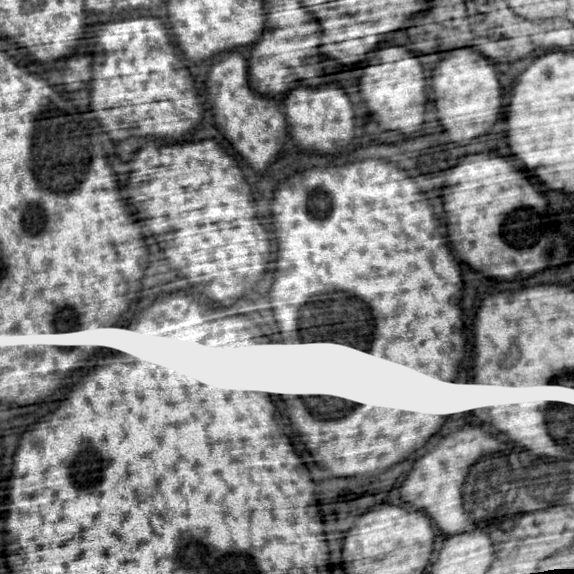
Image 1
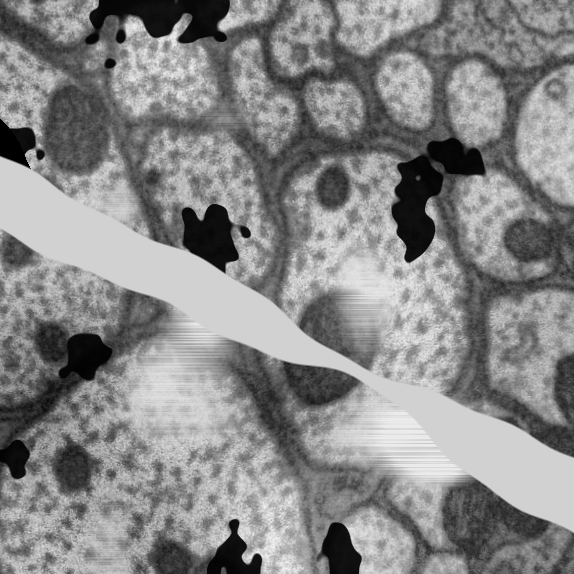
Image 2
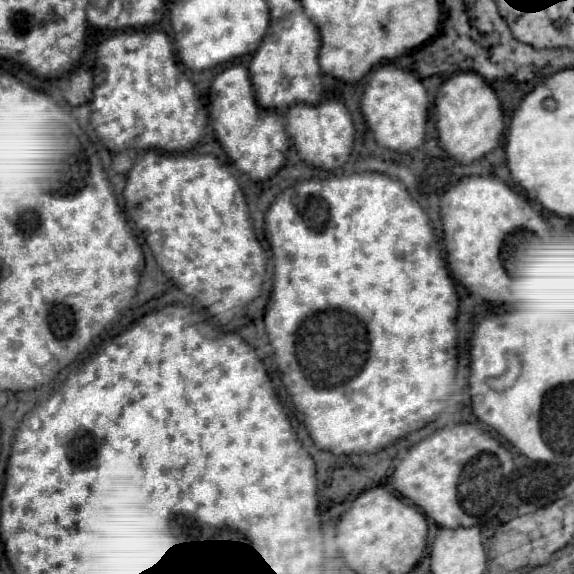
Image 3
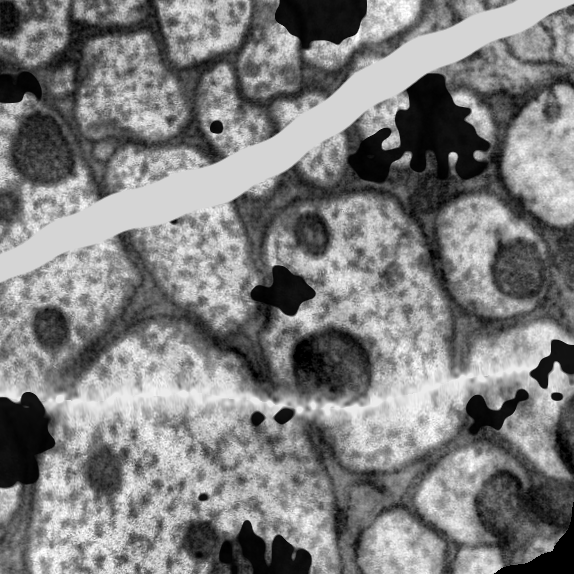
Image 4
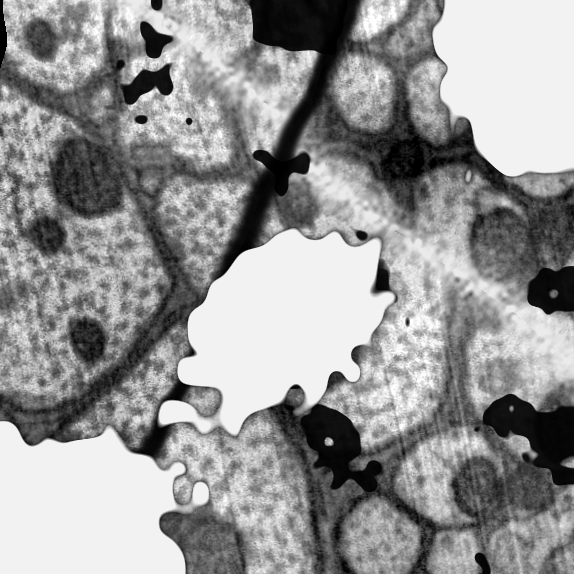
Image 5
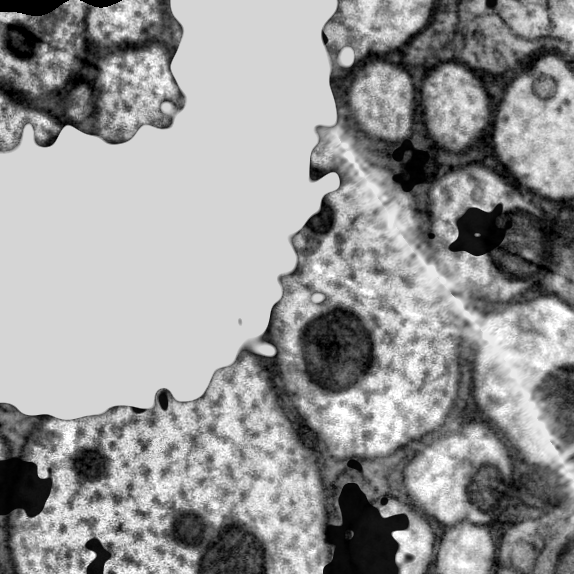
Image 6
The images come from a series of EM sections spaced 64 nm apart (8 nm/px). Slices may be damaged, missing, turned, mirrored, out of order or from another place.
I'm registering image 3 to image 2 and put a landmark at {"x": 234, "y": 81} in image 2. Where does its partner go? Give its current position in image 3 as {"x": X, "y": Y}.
{"x": 218, "y": 111}

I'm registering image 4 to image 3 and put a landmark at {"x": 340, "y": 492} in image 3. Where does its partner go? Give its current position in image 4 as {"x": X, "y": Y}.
{"x": 361, "y": 510}

